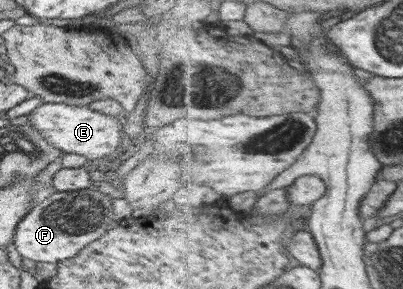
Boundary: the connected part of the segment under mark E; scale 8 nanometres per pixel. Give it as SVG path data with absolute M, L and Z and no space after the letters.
M45 103L35 107L28 114L29 126L43 138L44 143L55 147L62 153L75 153L87 159L107 157L117 145L125 145L126 139L121 137L121 126L117 115L107 116L85 106L64 105L62 103Z

